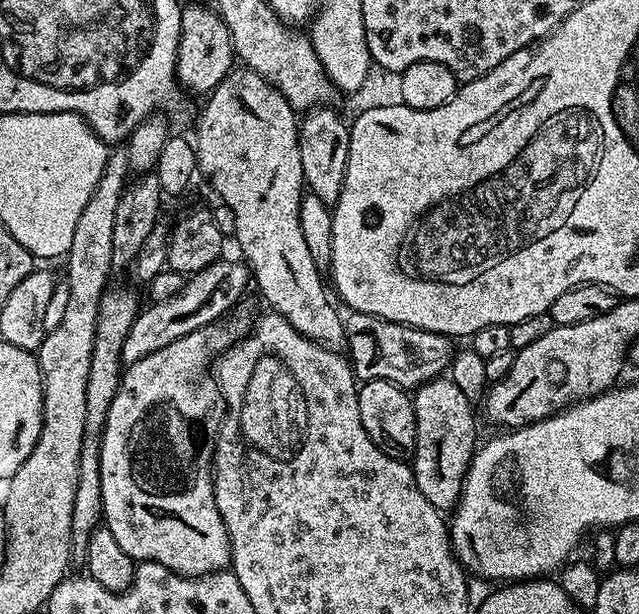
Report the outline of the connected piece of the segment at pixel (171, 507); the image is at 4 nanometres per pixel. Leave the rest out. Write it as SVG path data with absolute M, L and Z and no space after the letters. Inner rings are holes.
M229 315L214 324L207 324L182 338L178 342L170 342L170 346L162 346L162 350L154 350L134 364L123 369L120 389L114 394L114 402L110 402L110 414L104 423L104 433L100 439L100 473L102 474L102 506L103 523L114 534L114 539L130 558L137 562L153 560L154 562L174 570L179 576L206 576L210 572L223 572L232 563L230 538L226 534L226 526L222 522L222 514L218 514L218 506L214 502L214 486L212 485L212 450L216 433L220 431L220 423L224 421L224 395L213 377L210 375L210 365L220 353L231 348L233 344L244 339L250 331L250 320L244 316Z

